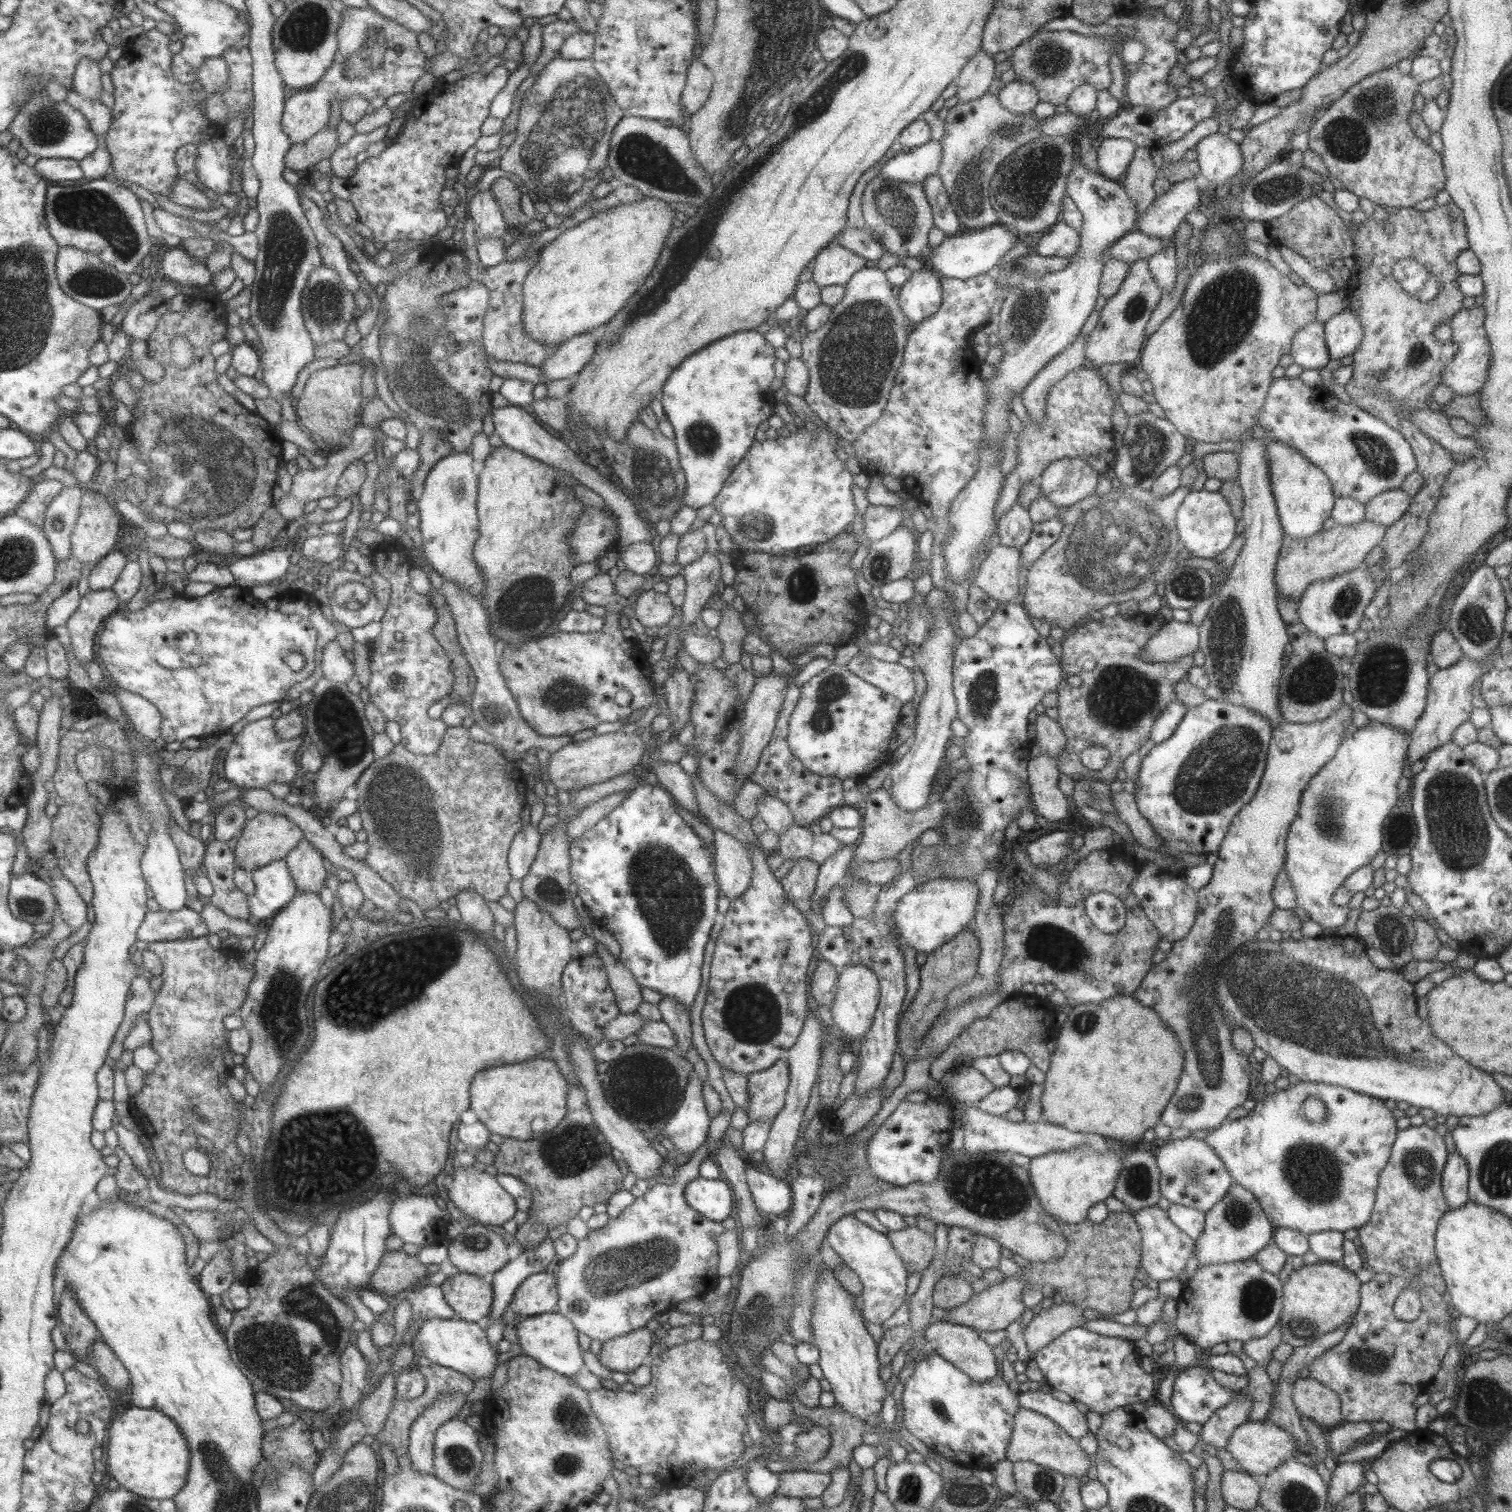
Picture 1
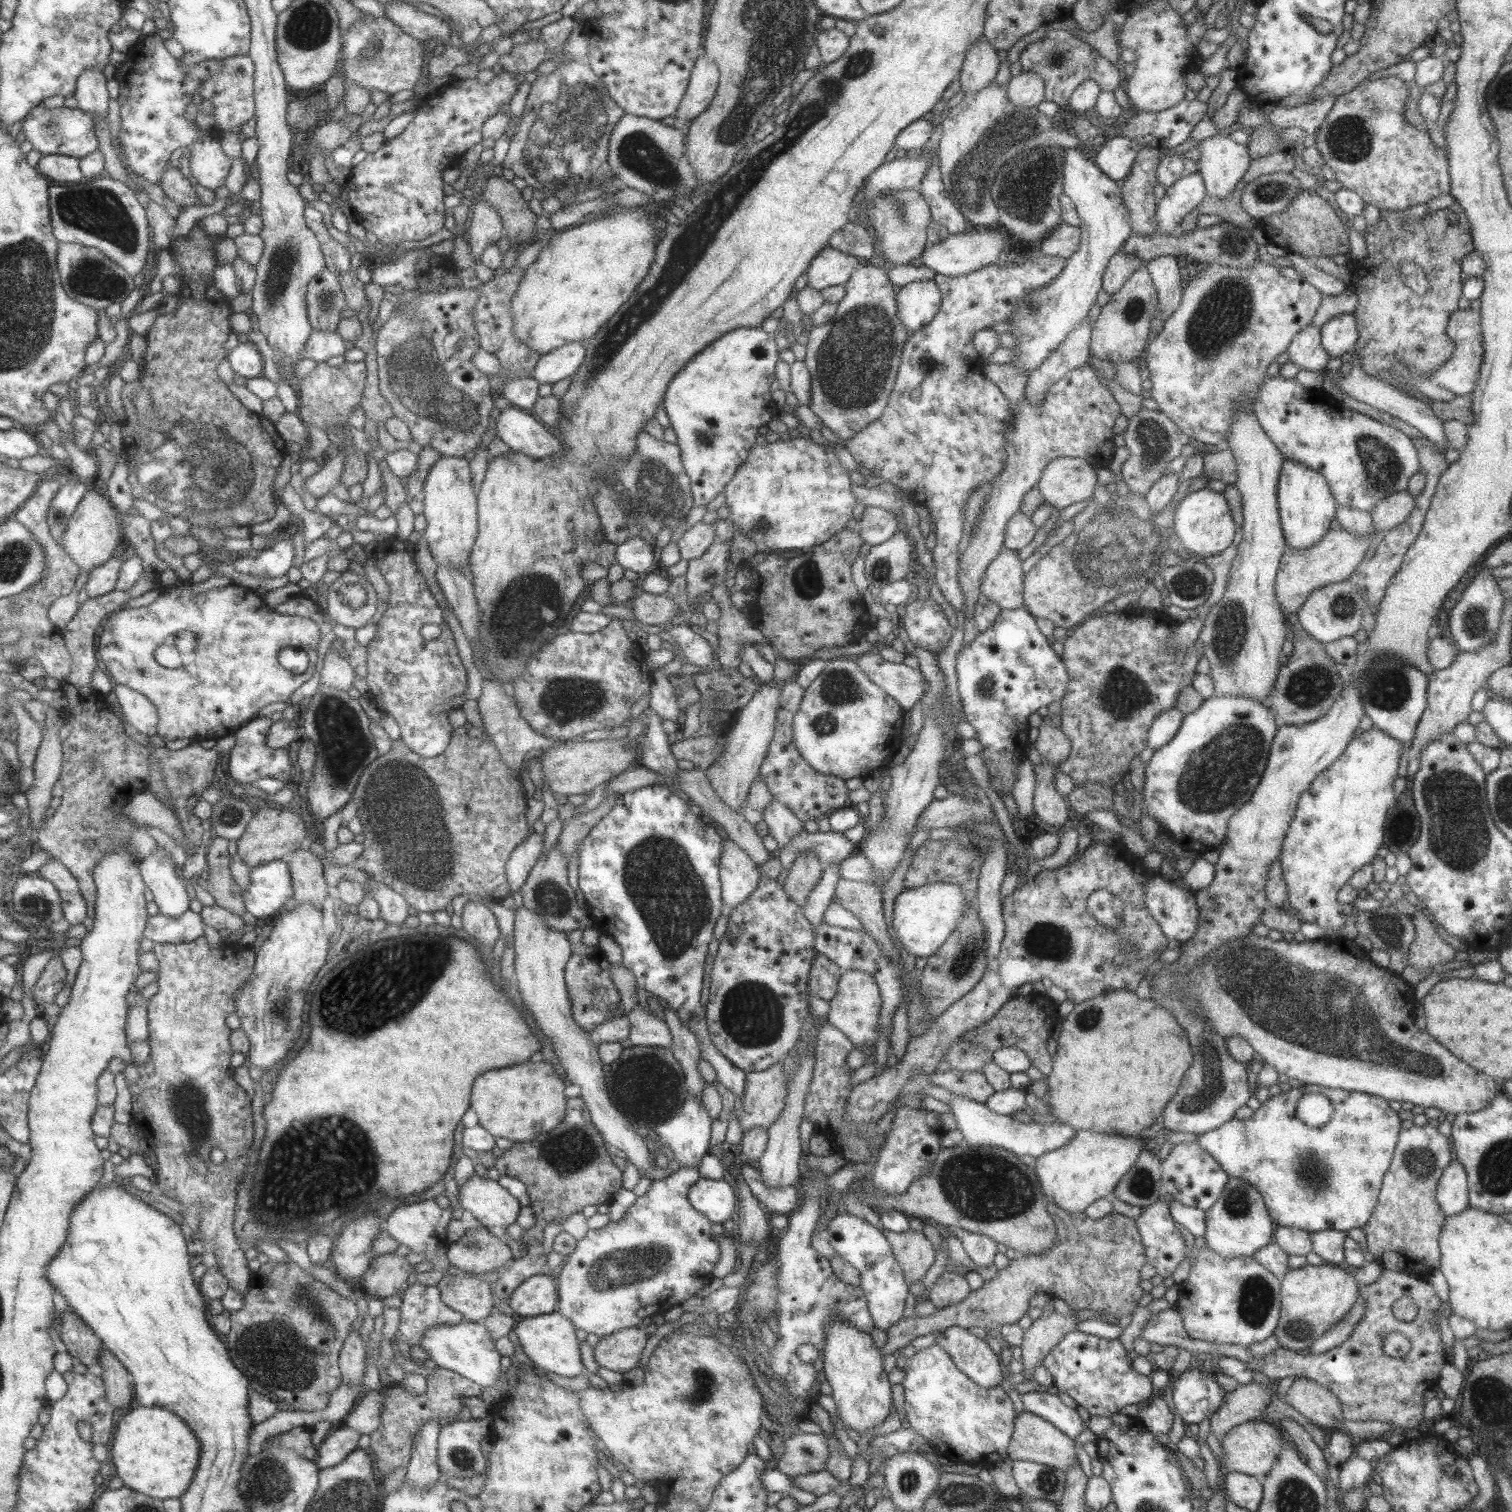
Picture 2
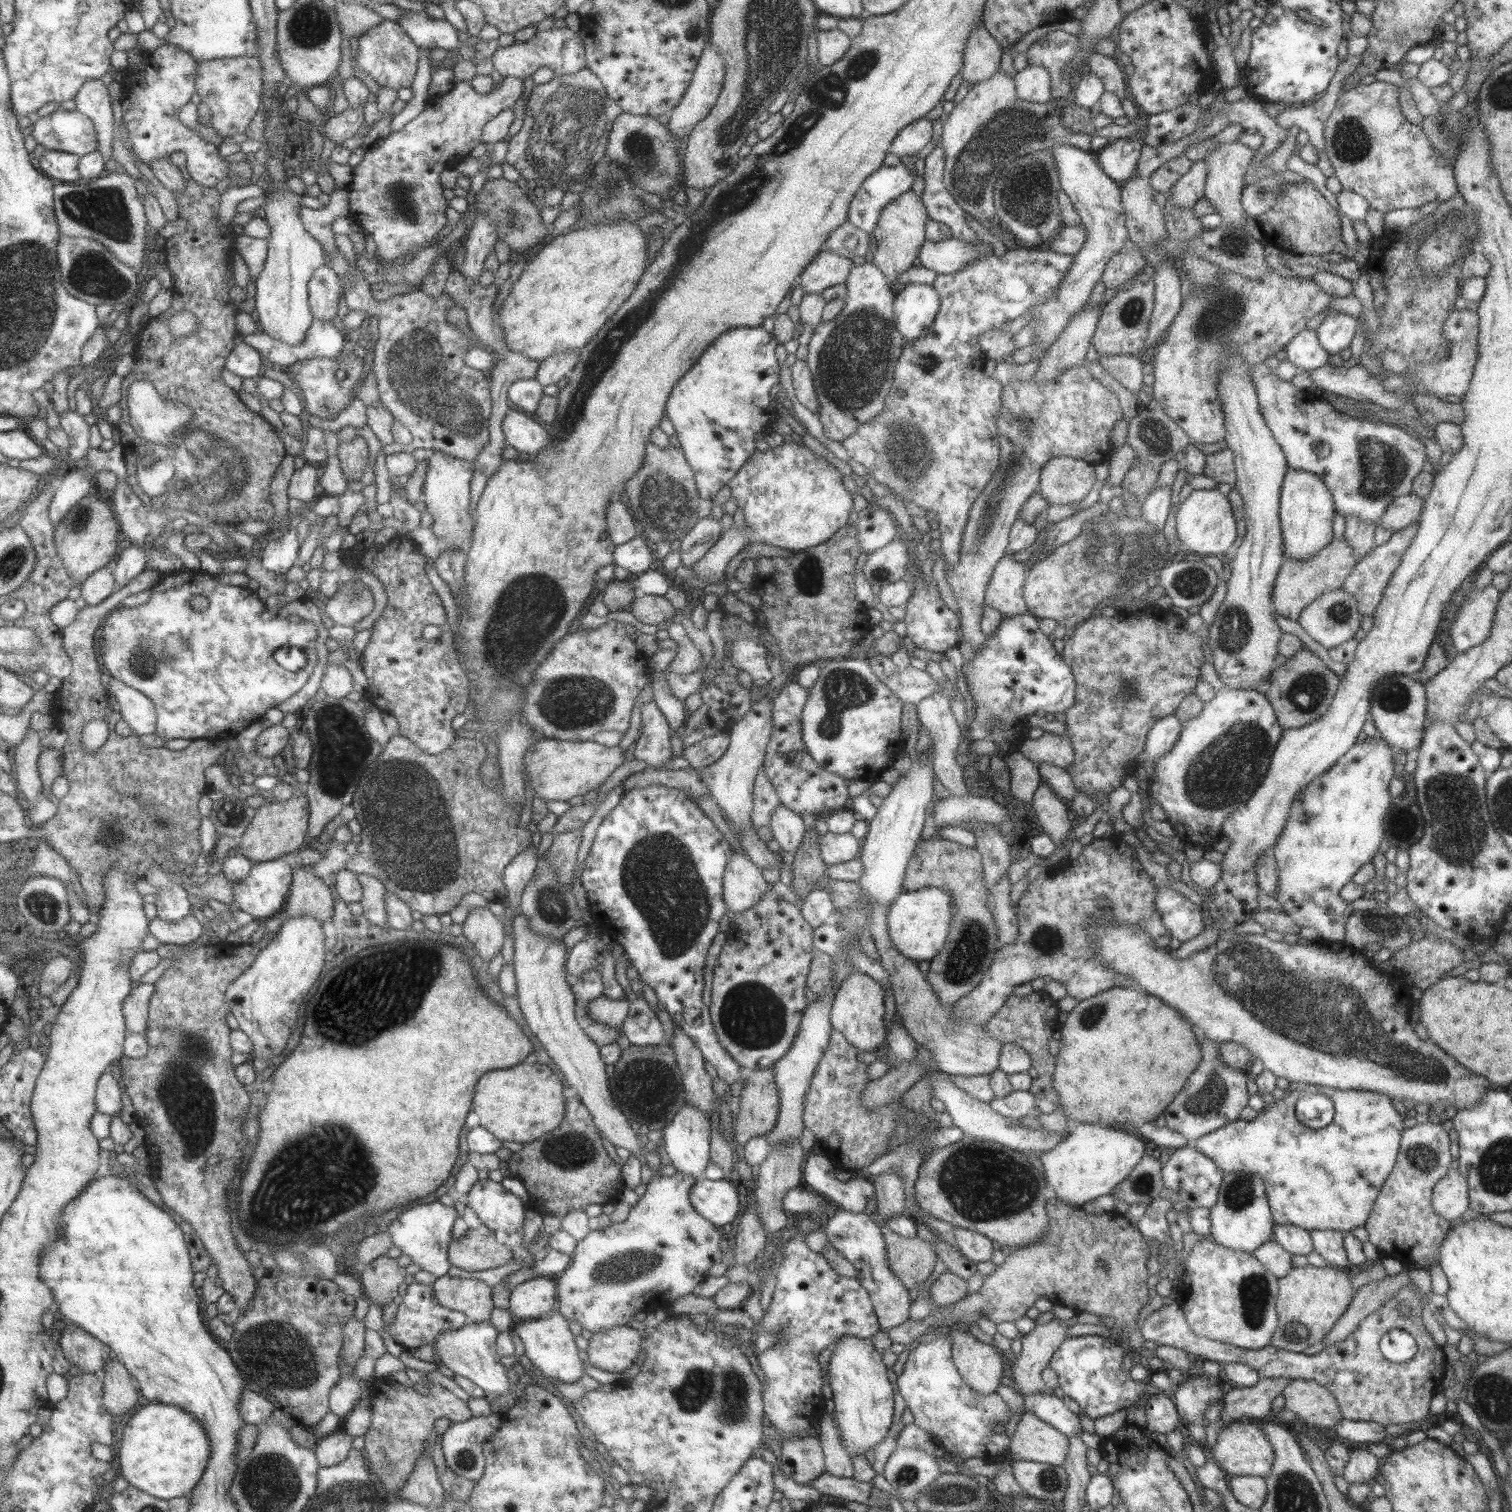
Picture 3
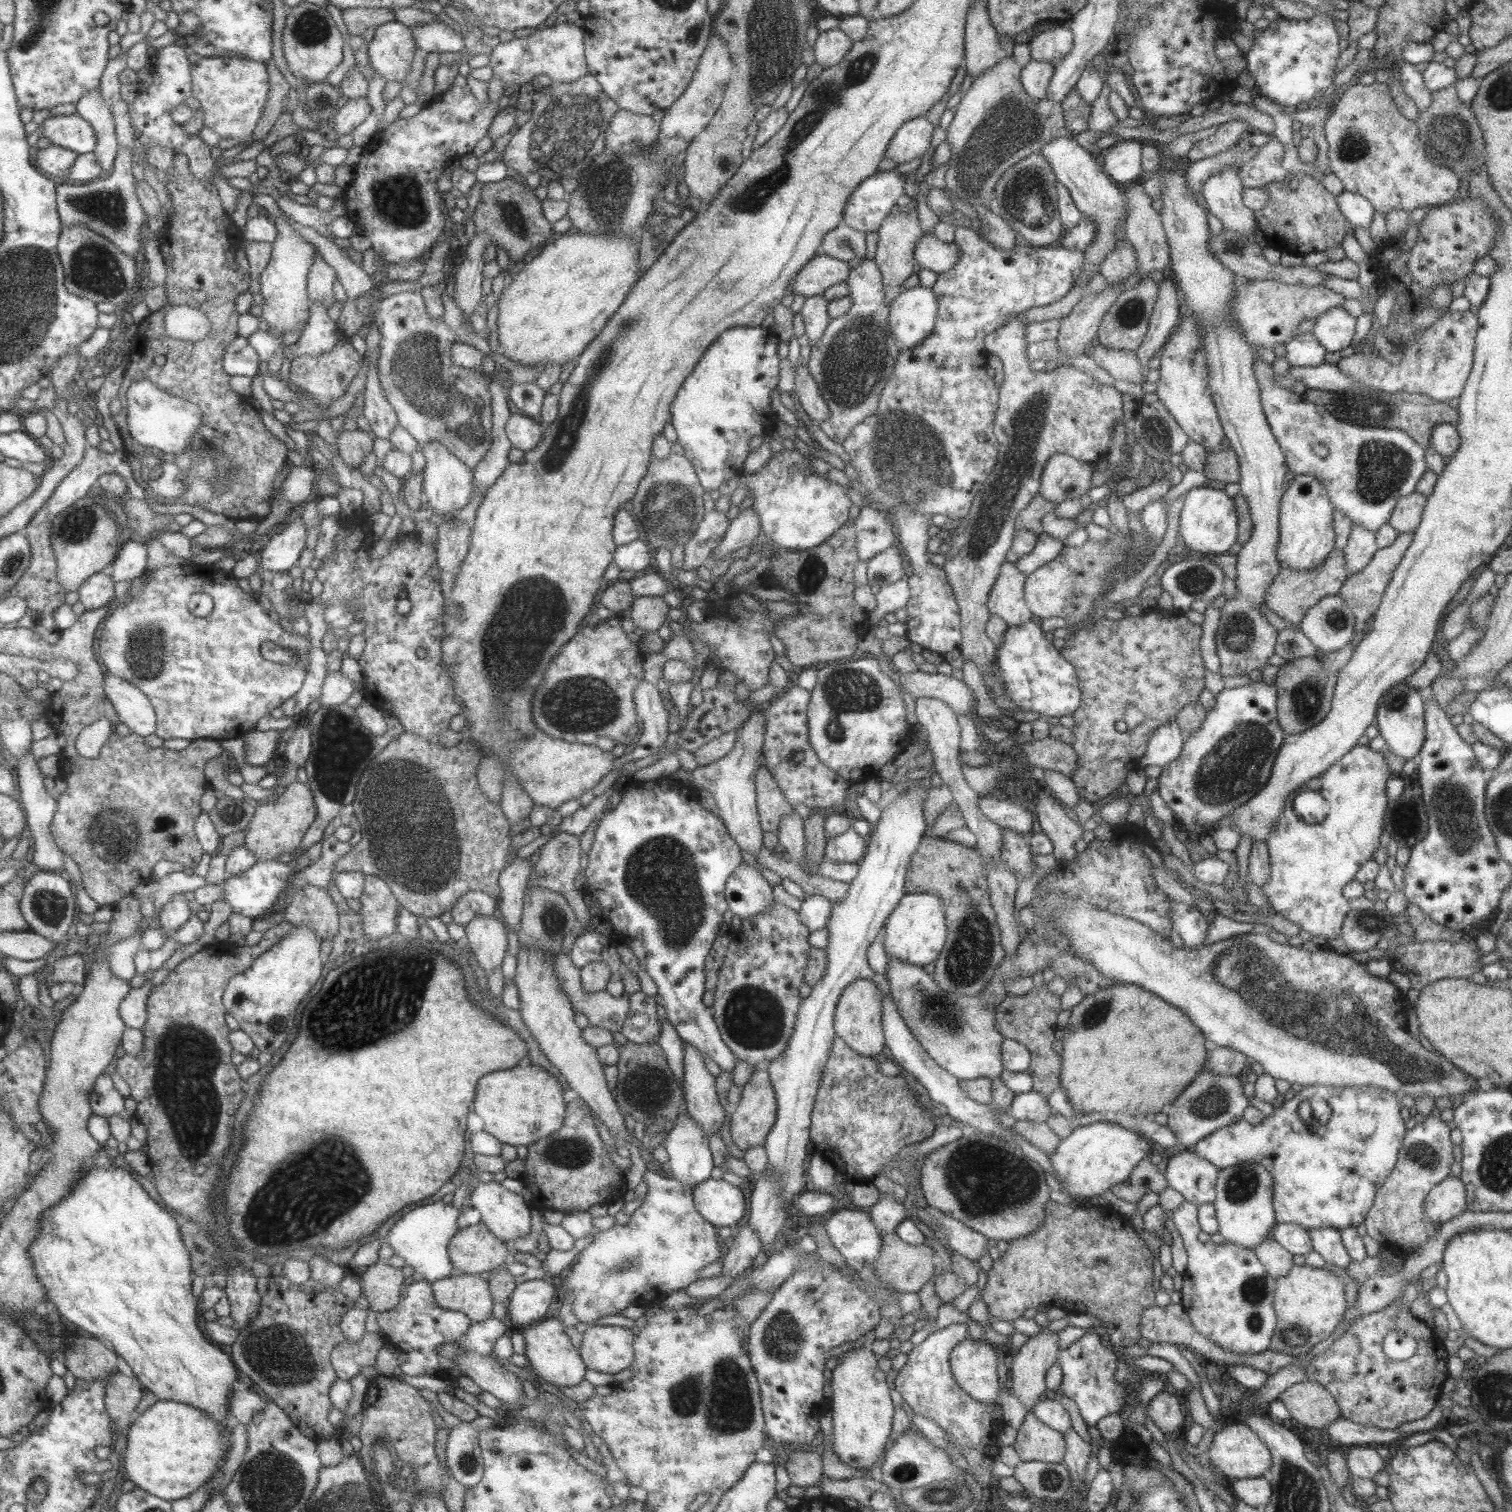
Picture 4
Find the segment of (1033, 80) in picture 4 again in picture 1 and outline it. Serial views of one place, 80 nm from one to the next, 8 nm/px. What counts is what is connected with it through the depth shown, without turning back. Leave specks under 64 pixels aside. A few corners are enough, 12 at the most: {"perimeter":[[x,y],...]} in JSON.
{"perimeter":[[1024,81],[1002,86],[996,97],[1013,114],[1032,113],[1039,102]]}

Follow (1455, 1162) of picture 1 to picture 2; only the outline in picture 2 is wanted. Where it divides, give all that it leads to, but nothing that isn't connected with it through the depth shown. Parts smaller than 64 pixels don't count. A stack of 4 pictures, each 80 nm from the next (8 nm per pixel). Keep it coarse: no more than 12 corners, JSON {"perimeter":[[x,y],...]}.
{"perimeter":[[1451,1159],[1436,1186],[1445,1217],[1468,1206],[1463,1165]]}

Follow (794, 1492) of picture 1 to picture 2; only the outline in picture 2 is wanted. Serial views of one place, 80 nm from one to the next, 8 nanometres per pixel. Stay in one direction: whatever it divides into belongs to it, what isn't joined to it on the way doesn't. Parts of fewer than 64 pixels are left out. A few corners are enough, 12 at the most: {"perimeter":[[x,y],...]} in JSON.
{"perimeter":[[826,1469],[789,1477],[799,1490],[816,1497],[851,1489]]}

